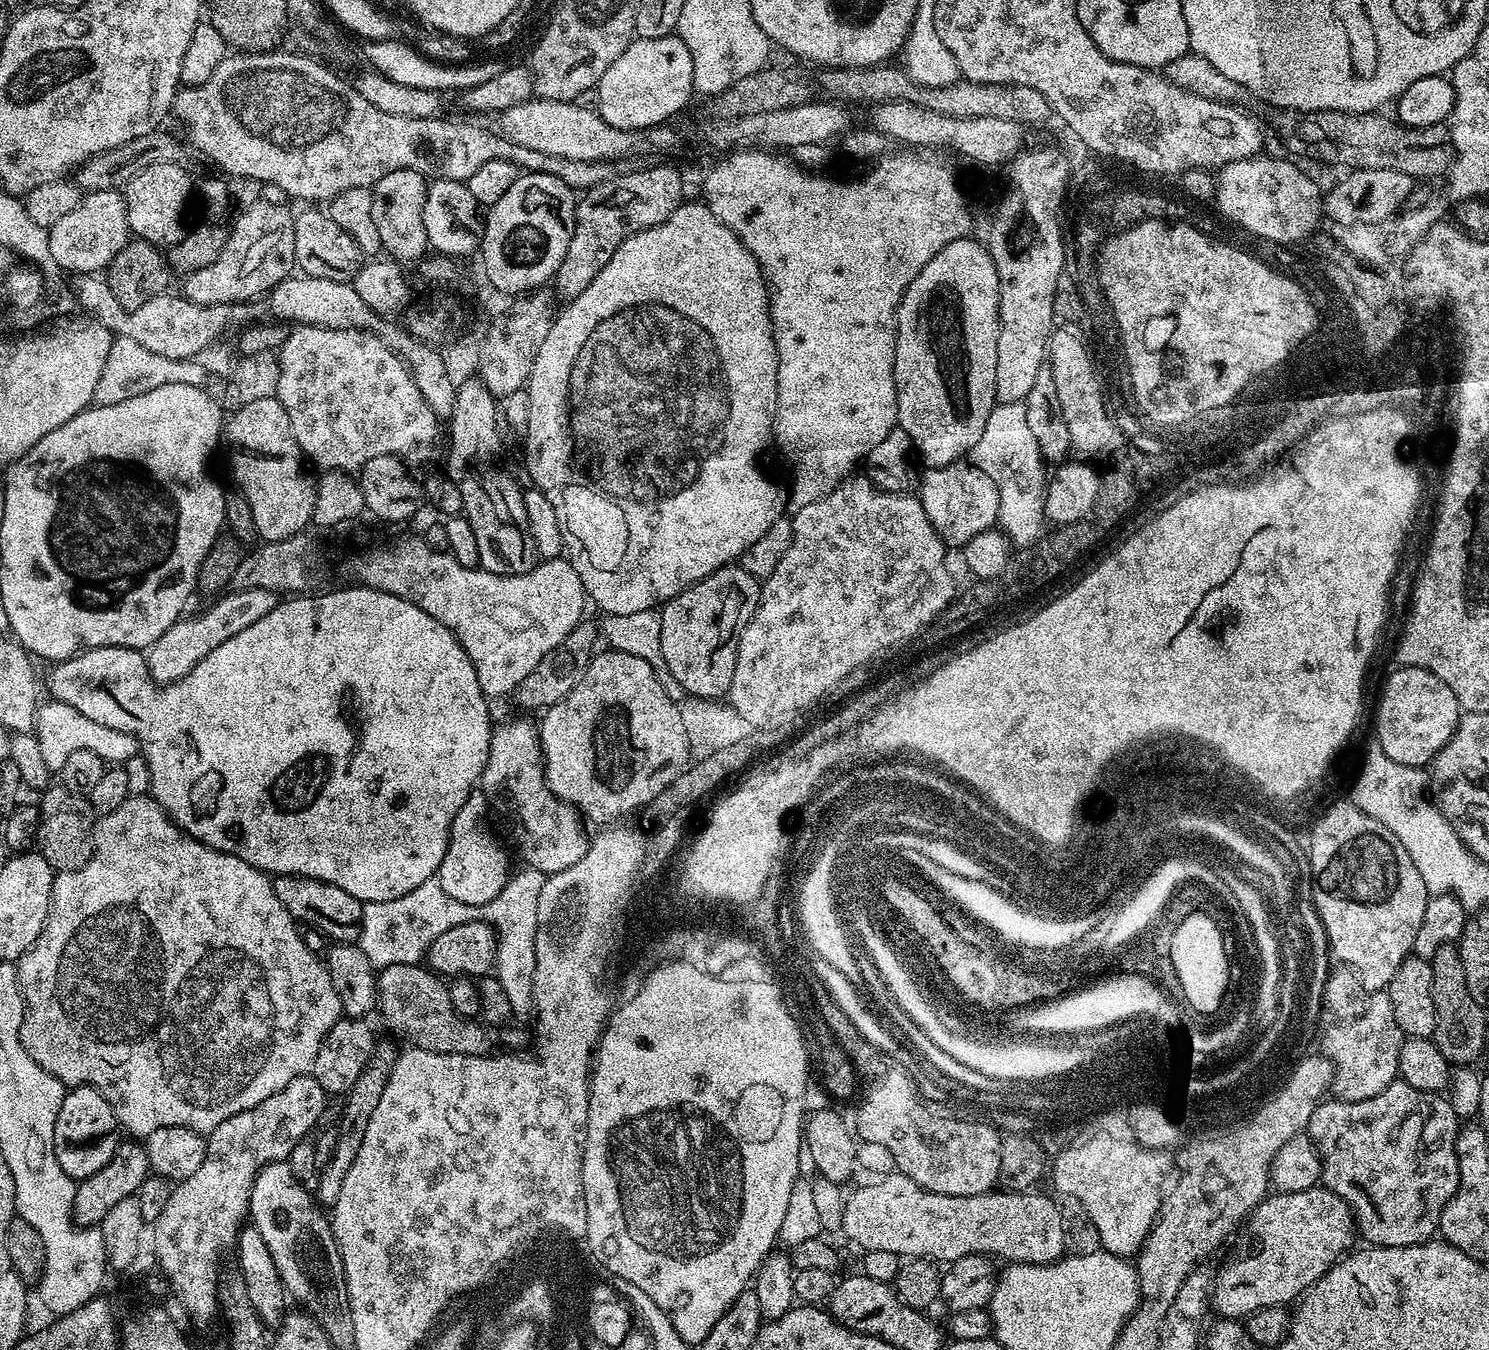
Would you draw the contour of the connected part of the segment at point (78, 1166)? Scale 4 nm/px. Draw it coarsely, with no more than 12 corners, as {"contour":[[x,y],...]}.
{"contour":[[69,1087],[54,1122],[58,1166],[77,1182],[116,1152],[114,1110]]}

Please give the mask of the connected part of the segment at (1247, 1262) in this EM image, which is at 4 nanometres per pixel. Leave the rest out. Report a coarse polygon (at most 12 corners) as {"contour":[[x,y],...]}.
{"contour":[[1323,1186],[1266,1195],[1222,1265],[1224,1318],[1291,1305],[1349,1251]]}

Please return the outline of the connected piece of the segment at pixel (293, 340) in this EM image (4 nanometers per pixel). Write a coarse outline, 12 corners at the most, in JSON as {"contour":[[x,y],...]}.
{"contour":[[293,327],[275,397],[320,470],[435,454],[441,417],[372,332]]}

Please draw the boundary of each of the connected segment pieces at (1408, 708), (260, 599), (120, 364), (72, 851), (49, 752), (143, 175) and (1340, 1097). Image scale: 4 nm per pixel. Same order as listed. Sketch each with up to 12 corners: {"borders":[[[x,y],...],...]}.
{"borders":[[[1425,668],[1395,669],[1376,708],[1378,747],[1431,765],[1462,709]],[[261,588],[223,593],[147,649],[157,684],[181,680],[214,646],[278,603]],[[117,335],[92,399],[97,405],[203,385],[200,362],[162,358]],[[62,786],[39,798],[35,847],[56,872],[92,857],[91,799]],[[59,698],[39,705],[32,732],[50,771],[77,750],[112,766],[137,755],[129,732]],[[179,164],[138,170],[122,191],[128,231],[171,246],[183,238],[194,184]],[[1387,991],[1335,1025],[1322,1052],[1337,1101],[1397,1079],[1402,1033]]]}

